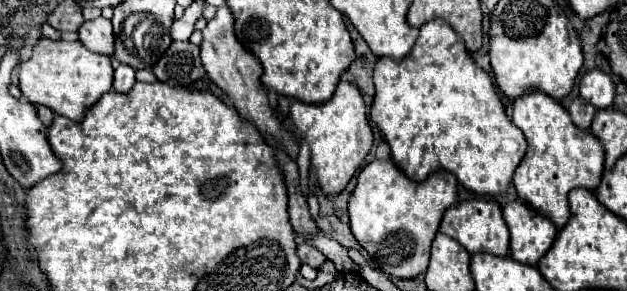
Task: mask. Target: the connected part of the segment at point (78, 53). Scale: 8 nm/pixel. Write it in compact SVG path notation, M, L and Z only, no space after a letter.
M40 38L34 46L30 60L18 66L22 94L34 106L48 106L58 116L66 116L74 122L82 122L86 110L112 88L113 73L114 68L108 56L86 50L82 42L54 42L48 38Z

